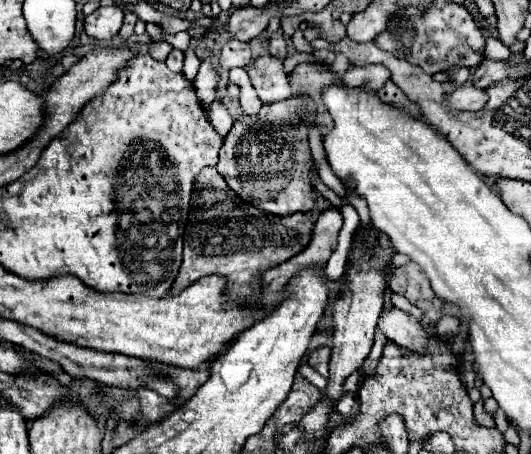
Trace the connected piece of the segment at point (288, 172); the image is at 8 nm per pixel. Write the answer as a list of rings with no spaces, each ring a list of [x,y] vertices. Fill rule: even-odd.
[[[298,64],[292,76],[294,100],[264,104],[258,116],[242,116],[234,122],[232,130],[224,138],[224,146],[220,148],[220,162],[216,168],[244,202],[262,210],[270,210],[276,216],[290,216],[294,212],[312,210],[316,190],[310,180],[314,160],[308,150],[308,128],[316,122],[324,136],[324,132],[328,132],[332,126],[332,118],[320,104],[322,88],[332,82],[340,80],[334,78],[324,64]],[[300,92],[310,94],[318,106],[316,116],[308,116],[308,120],[300,120],[296,114],[300,106],[306,110],[304,102],[298,100]]]

